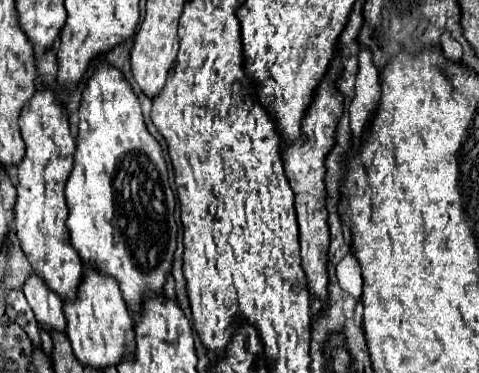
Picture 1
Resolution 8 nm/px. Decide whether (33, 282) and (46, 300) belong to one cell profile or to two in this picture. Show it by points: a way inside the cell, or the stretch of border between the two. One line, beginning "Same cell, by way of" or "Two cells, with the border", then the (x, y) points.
Same cell, by way of (39, 292)

